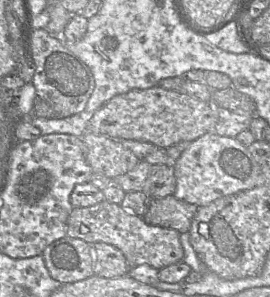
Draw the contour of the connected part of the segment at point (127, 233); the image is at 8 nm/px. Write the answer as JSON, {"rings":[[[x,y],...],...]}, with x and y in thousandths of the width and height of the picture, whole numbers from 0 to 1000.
{"rings":[[[393,673],[333,697],[270,697],[248,741],[248,795],[304,805],[333,825],[363,815],[419,825],[452,845],[485,902],[548,889],[596,909],[681,872],[659,778],[552,758],[526,731]]]}

